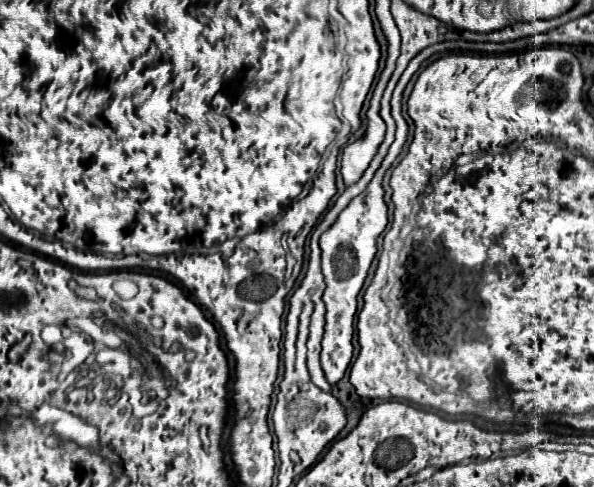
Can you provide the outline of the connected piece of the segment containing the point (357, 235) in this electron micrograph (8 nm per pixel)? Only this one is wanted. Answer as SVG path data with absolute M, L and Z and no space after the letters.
M444 41L438 45L430 45L426 47L418 57L414 57L414 61L410 61L406 73L400 77L396 89L394 89L394 97L392 97L392 115L396 119L396 141L390 145L390 153L386 155L386 161L382 163L382 169L378 169L378 173L374 175L374 179L370 181L370 185L366 187L366 193L362 193L362 197L356 197L354 201L350 201L350 205L342 211L342 215L338 215L338 221L320 237L320 249L322 249L322 273L326 279L326 291L324 291L324 303L326 303L326 327L324 327L324 339L322 339L322 353L320 353L320 361L322 361L322 369L324 375L328 379L330 385L336 385L348 371L352 355L354 355L354 345L352 345L352 323L354 323L354 313L356 313L356 305L358 305L358 293L368 277L368 269L374 261L376 255L376 239L380 237L380 233L386 229L388 225L388 205L384 201L384 187L382 187L382 179L384 173L390 169L390 165L396 161L396 157L402 153L402 147L406 143L406 135L408 135L408 125L402 117L402 93L408 85L408 81L412 79L412 75L418 71L418 67L422 65L422 61L426 61L430 55L434 53L452 53L452 51L460 51L460 53L504 53L504 43L470 43L470 41Z

